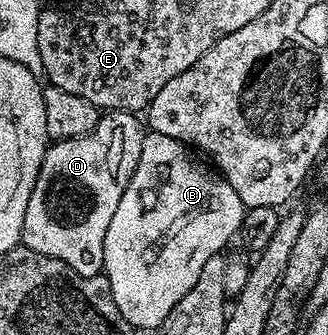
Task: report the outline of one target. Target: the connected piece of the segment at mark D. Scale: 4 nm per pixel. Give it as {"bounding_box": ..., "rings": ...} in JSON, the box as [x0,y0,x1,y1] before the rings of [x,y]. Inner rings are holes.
{"bounding_box":[22,111,146,277],"rings":[[[108,111],[84,137],[49,144],[26,207],[22,241],[27,248],[66,263],[83,277],[101,276],[106,233],[144,147],[146,129],[136,117],[132,111]]]}

